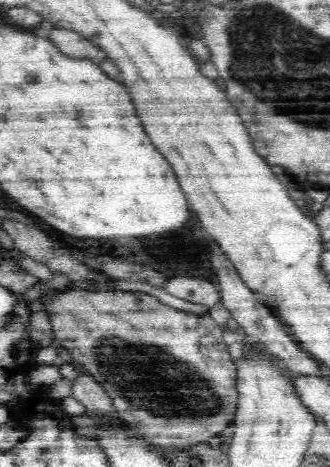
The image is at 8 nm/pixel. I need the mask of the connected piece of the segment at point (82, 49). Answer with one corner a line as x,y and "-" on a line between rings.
55,26
49,32
54,43
61,46
67,54
82,55
97,63
108,59
107,51
102,46
99,46
97,42
93,42
77,30
71,30
67,27
57,28

